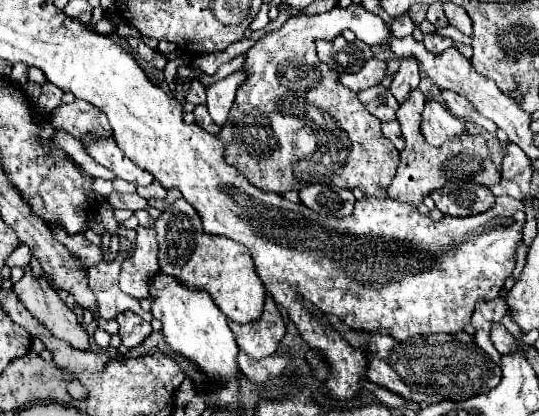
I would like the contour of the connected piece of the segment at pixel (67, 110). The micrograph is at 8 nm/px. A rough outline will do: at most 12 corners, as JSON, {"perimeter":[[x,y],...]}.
{"perimeter":[[84,100],[60,104],[50,120],[76,138],[112,136],[106,114]]}

